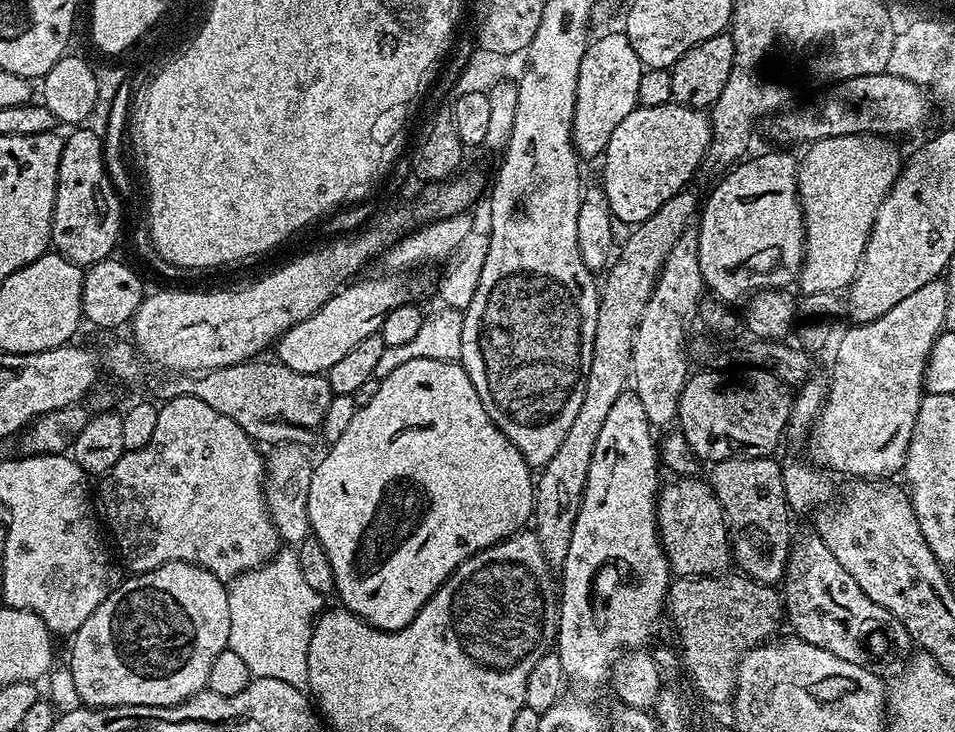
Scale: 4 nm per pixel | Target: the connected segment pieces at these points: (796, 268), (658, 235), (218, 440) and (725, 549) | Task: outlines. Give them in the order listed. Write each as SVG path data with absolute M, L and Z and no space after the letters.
M724 179L717 183L717 188L708 196L708 201L703 201L702 211L699 213L698 231L698 262L702 270L702 278L704 279L704 287L717 300L723 302L733 302L732 300L743 301L745 298L751 297L753 292L759 292L766 288L779 288L781 290L789 287L788 283L795 281L800 275L800 264L804 260L804 219L802 218L802 210L800 209L800 199L796 193L796 184L727 184Z
M692 190L679 192L674 194L674 198L662 202L662 206L658 206L658 210L654 210L654 214L646 218L646 222L635 225L629 231L632 233L625 238L621 248L619 245L618 255L611 261L603 277L605 280L602 280L602 287L599 289L598 324L594 326L594 348L590 358L590 374L586 378L582 406L579 407L578 414L575 415L574 422L570 425L570 430L566 430L566 438L562 438L562 446L558 446L554 458L550 458L550 462L546 462L543 468L539 469L534 480L534 531L549 569L560 570L564 567L566 550L570 548L570 534L574 532L574 522L580 509L586 474L590 468L590 458L594 454L594 442L598 442L598 434L602 430L602 422L606 422L606 414L610 414L610 406L614 406L614 402L621 400L625 395L624 387L626 389L629 387L632 375L632 339L637 326L640 325L642 310L646 310L646 302L666 262L666 254L670 254L670 250L674 248L674 242L678 242L685 228L689 227L691 220L688 219L692 215L693 219L697 212L698 200L696 204L696 196Z
M187 396L186 398L174 398L173 400L166 400L159 405L159 409L160 413L158 414L158 423L156 423L154 426L154 434L150 438L150 442L146 442L146 446L142 446L138 450L125 451L124 456L122 458L118 458L118 462L114 462L112 469L105 472L102 479L99 481L99 484L101 483L100 504L102 507L104 507L105 521L103 520L103 523L106 525L106 528L106 523L108 523L108 528L110 531L112 531L113 538L116 539L116 548L118 551L120 551L120 556L122 559L124 559L125 566L129 568L127 571L132 574L138 572L149 572L158 566L162 566L166 562L186 562L187 564L197 564L197 566L200 568L205 568L210 572L210 574L214 574L217 578L219 578L219 580L231 582L244 572L249 572L251 568L262 566L265 562L267 562L267 560L272 559L272 557L280 551L282 541L276 530L274 522L271 520L271 515L268 512L267 502L264 500L265 457L262 455L262 452L260 456L259 450L261 451L261 449L258 447L257 441L251 440L251 438L249 438L249 436L246 434L246 430L242 430L242 426L238 426L238 422L230 422L230 418L226 418L226 414L218 414L218 410L214 410L210 406L206 406L206 402L198 402L198 398L190 398Z
M680 478L675 482L677 484L665 483L656 497L656 527L660 530L660 545L664 547L671 571L680 578L723 573L727 569L724 567L730 564L730 541L724 511L718 498L700 478Z

